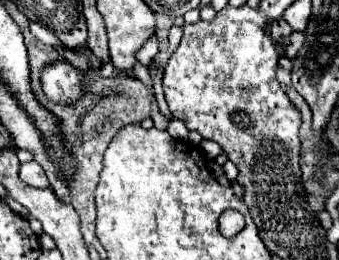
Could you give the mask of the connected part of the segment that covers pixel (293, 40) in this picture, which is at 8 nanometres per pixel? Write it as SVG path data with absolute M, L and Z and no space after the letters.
M293 31L290 35L290 44L286 47L285 54L286 56L292 60L295 58L301 46L306 42L306 34L305 32Z

